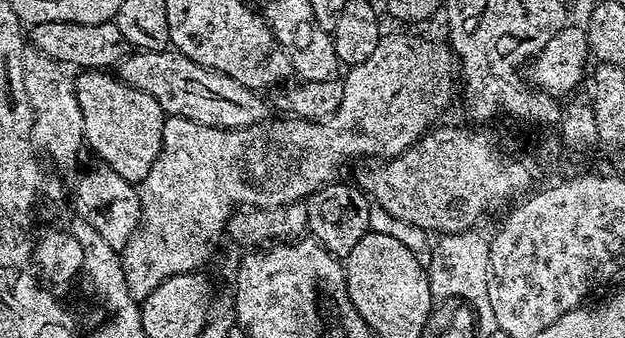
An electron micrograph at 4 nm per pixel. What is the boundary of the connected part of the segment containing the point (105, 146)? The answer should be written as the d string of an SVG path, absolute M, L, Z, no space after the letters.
M83 69L78 74L75 92L81 101L90 150L92 147L103 158L100 160L121 173L125 181L142 184L163 151L163 106L149 93L128 86L118 74L103 69Z

